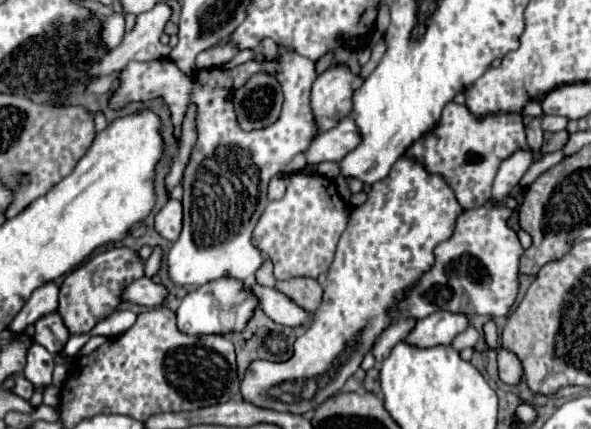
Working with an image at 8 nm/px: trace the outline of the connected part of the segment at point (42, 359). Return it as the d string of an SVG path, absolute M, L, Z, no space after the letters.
M32 343L26 355L24 377L30 379L36 387L52 383L52 369L54 369L54 355L48 353L40 343Z

